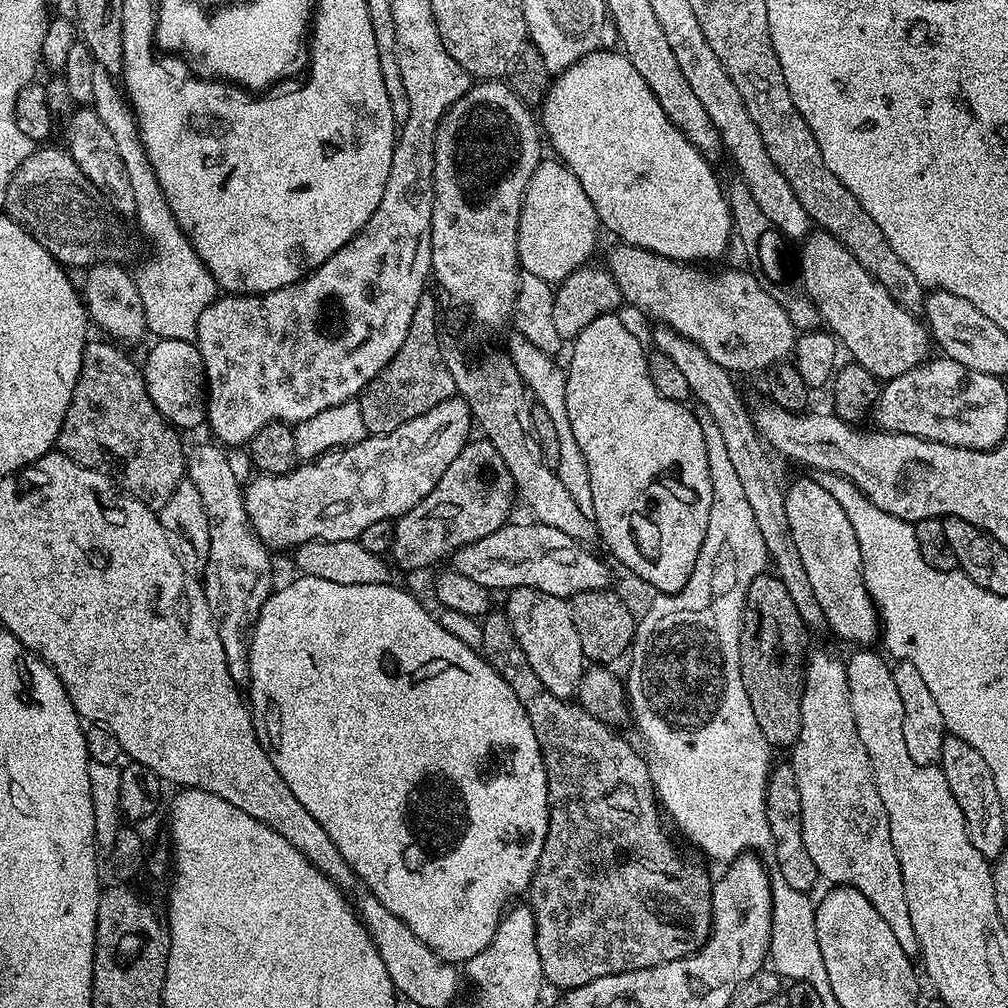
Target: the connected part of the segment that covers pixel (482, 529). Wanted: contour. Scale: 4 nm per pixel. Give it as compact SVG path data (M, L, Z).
M487 438L479 439L469 439L458 454L458 458L454 458L454 462L450 462L450 466L446 466L446 474L442 474L442 478L438 478L434 490L430 490L430 494L426 494L426 498L422 498L422 502L418 502L418 506L414 506L395 521L392 529L390 556L397 569L428 568L442 556L447 557L457 548L478 538L486 538L486 534L494 534L494 530L509 523L511 516L508 515L512 512L512 500L514 501L512 475L496 447Z

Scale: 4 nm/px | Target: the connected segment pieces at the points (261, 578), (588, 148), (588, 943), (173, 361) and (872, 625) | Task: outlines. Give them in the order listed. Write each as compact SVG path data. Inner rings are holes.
M219 443L200 444L189 451L186 456L186 478L194 482L198 495L202 498L202 506L206 506L206 518L210 526L210 558L202 577L206 602L212 611L212 617L218 630L218 638L222 638L222 650L226 650L226 666L230 666L230 678L240 686L248 679L248 644L252 641L252 630L256 619L266 602L266 598L274 591L272 584L272 560L270 549L256 537L252 524L248 521L244 506L244 488L242 480L236 477L232 464L228 461L229 453Z
M597 50L586 53L581 60L564 69L549 83L548 90L538 108L538 120L542 125L542 132L547 143L548 140L552 143L553 150L557 152L553 153L558 157L560 163L575 174L582 190L586 190L586 198L590 198L596 211L596 219L602 225L603 231L605 228L606 231L613 232L617 236L615 238L617 241L633 244L681 262L704 262L700 260L718 259L727 250L728 239L731 241L734 236L732 215L728 209L728 197L722 187L722 180L720 184L715 170L712 169L713 165L704 157L704 153L685 138L682 130L674 122L670 122L666 110L662 110L662 106L658 106L658 98L654 98L650 86L646 86L646 78L642 78L642 74L638 74L638 70L634 70L634 65L624 57L623 51L604 51Z
M489 611L482 620L482 646L479 651L484 661L494 668L506 680L506 686L518 694L518 702L526 710L530 718L530 726L534 726L534 738L538 738L538 746L542 754L542 762L546 770L546 782L548 783L548 829L546 830L546 842L542 846L542 854L538 858L538 866L534 870L532 885L526 893L527 903L532 909L536 919L536 937L538 938L538 958L542 958L542 970L544 979L559 990L571 990L581 988L596 980L600 976L613 976L619 972L633 972L639 968L652 968L656 964L665 964L671 960L677 960L679 956L690 956L702 947L712 935L712 886L711 875L708 876L700 868L692 864L684 864L682 857L676 854L676 848L668 841L664 833L664 824L660 821L661 813L652 812L658 808L658 797L653 791L651 774L645 757L635 752L622 737L615 727L602 723L591 714L584 711L579 703L559 700L542 686L538 674L530 662L526 662L526 654L522 654L522 646L518 646L518 638L510 626L507 615L503 611ZM648 904L648 912L643 912L640 907Z
M157 339L156 345L142 360L144 385L162 418L173 428L196 428L206 420L206 381L202 354L191 340Z
M796 480L787 485L784 502L786 518L790 518L790 534L794 534L794 546L798 546L798 558L802 558L828 628L849 640L852 646L871 645L871 640L881 635L882 625L876 604L864 585L862 554L850 518L846 518L842 506L838 506L838 501L818 480Z

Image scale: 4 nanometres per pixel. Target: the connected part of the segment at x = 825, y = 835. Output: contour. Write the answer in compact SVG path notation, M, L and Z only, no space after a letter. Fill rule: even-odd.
M809 651L804 669L804 693L802 694L802 730L790 749L790 763L794 770L796 789L802 798L802 830L806 838L806 850L814 858L814 866L821 877L832 886L858 890L868 899L870 906L886 918L898 946L909 954L920 951L914 934L914 922L910 922L910 906L906 906L906 890L902 882L902 870L890 838L890 822L886 806L882 806L882 794L874 782L874 770L858 738L858 726L854 722L854 710L850 706L848 670L843 659L828 652Z

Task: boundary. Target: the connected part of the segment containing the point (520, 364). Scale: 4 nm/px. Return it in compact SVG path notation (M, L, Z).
M509 331L506 342L506 352L514 362L515 369L524 380L524 386L534 397L535 403L540 404L550 414L550 422L554 422L554 430L558 430L558 462L554 466L556 472L566 485L566 491L574 498L578 510L582 514L592 516L594 497L590 495L590 470L586 470L586 458L582 458L582 450L578 450L578 442L574 439L574 430L570 430L570 418L566 414L566 378L567 371L555 364L551 355L536 348L520 332Z

